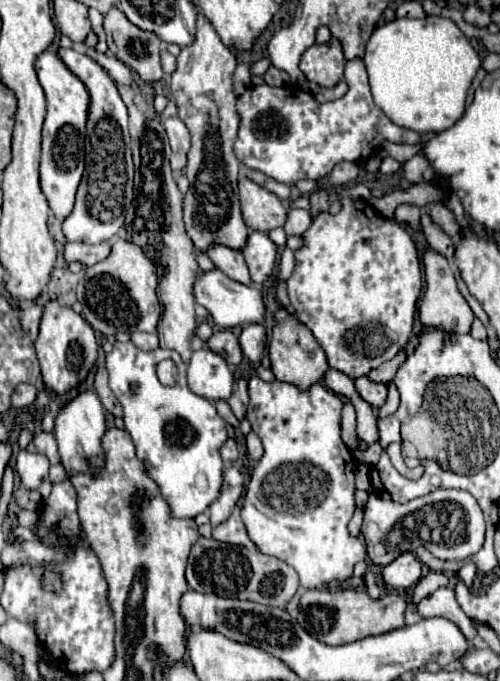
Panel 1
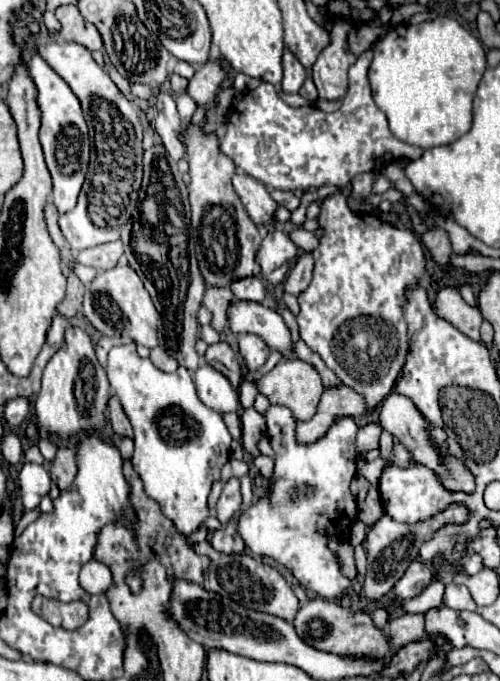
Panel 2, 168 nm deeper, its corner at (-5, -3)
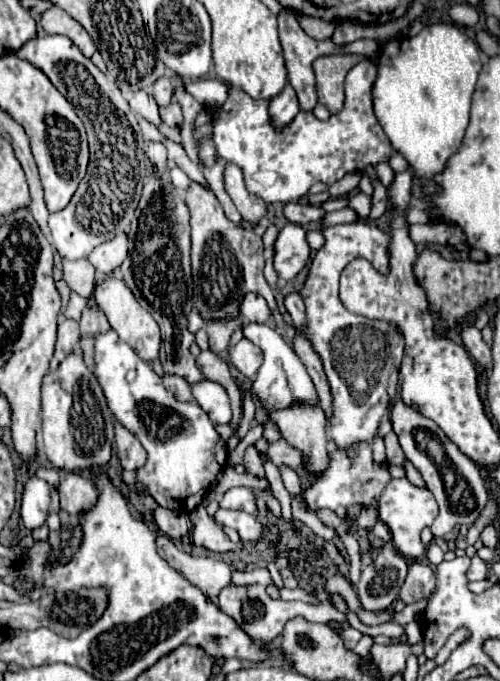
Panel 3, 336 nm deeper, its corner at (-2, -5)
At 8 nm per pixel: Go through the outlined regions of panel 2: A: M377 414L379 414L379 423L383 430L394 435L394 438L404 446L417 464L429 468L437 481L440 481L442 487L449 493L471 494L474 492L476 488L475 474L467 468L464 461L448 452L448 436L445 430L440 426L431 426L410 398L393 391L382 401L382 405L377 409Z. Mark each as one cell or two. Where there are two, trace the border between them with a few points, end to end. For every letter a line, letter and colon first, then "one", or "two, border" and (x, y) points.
A: one

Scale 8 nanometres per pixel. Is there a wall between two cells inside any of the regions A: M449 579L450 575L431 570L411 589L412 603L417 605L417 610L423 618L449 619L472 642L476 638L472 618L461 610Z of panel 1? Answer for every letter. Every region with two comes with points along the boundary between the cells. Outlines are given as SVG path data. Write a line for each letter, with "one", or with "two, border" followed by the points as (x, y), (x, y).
A: two, border (450, 585), (439, 586), (416, 604)

